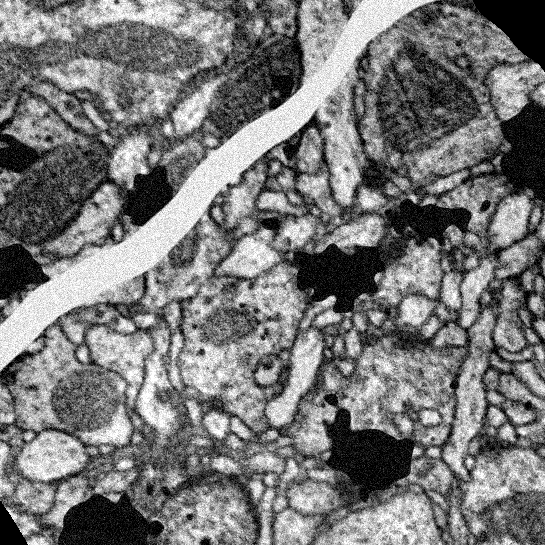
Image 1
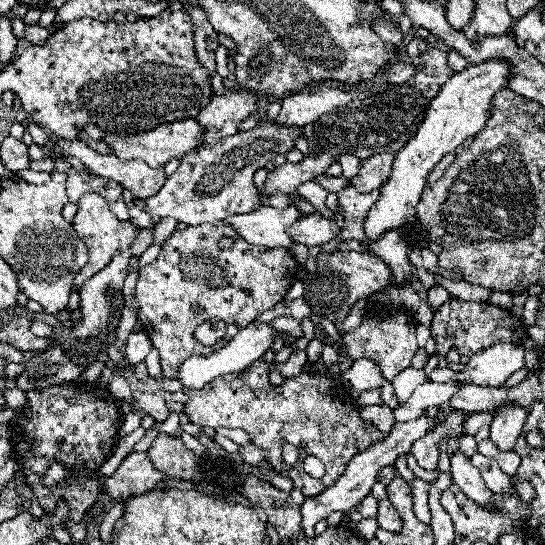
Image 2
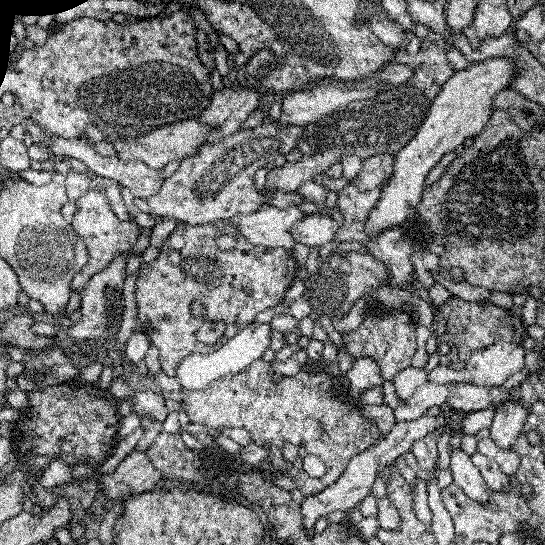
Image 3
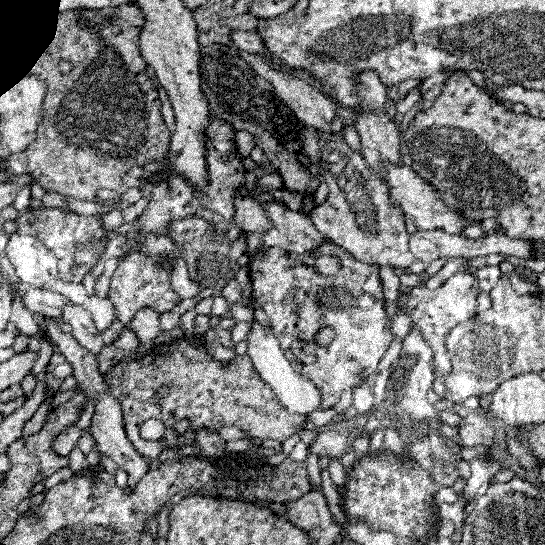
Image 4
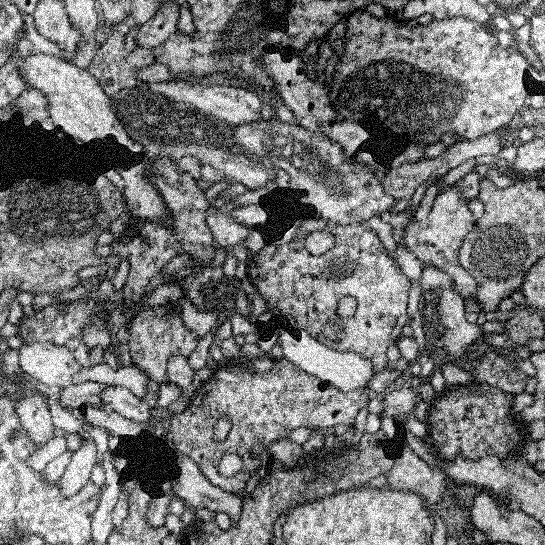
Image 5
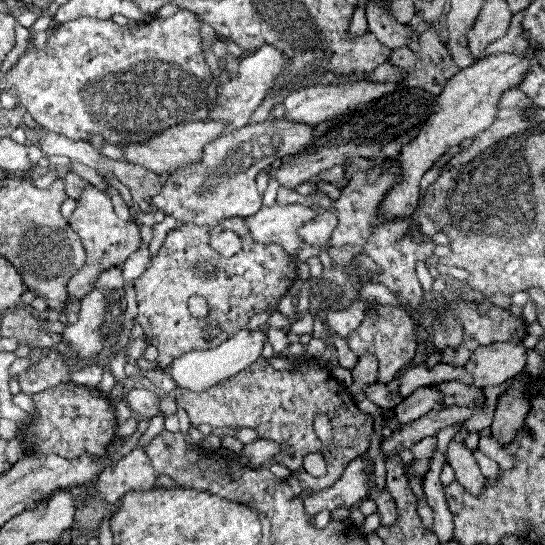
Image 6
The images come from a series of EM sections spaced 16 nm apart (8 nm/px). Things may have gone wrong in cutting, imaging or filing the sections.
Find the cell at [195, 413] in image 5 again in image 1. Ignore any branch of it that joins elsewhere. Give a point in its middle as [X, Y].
[397, 373]

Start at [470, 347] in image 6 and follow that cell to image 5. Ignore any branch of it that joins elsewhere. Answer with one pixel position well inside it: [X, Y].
[63, 327]

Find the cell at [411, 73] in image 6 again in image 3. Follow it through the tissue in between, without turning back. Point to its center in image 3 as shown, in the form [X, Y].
[432, 70]

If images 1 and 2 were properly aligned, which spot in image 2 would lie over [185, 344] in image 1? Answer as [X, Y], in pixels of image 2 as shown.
[158, 259]

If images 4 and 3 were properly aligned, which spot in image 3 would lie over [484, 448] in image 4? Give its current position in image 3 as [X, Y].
[5, 341]

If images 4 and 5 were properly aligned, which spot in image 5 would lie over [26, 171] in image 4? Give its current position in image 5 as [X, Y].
[6, 285]

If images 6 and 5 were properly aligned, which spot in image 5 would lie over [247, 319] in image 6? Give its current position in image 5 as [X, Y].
[297, 319]

